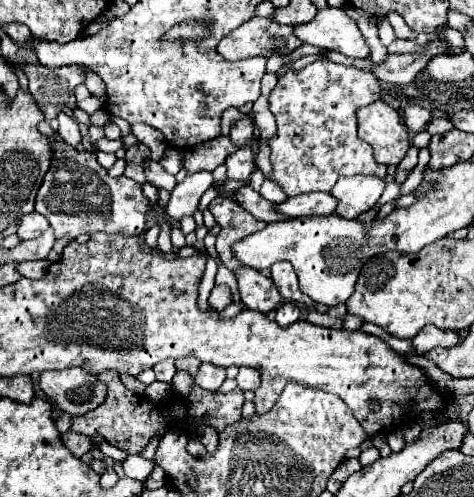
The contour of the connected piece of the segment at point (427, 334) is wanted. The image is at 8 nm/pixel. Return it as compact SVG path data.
M426 325L426 329L422 329L414 339L412 339L414 347L418 349L418 353L426 353L434 347L452 347L458 343L458 331L444 331L438 329L436 325Z

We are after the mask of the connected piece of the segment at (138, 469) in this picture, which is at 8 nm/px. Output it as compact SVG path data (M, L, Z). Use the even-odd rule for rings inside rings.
M128 455L126 461L122 463L122 467L124 467L126 477L144 481L144 479L150 475L150 471L152 471L154 461L146 461L146 459L142 459L140 455Z

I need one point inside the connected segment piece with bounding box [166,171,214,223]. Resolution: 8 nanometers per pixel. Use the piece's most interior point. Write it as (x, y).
(184, 201)

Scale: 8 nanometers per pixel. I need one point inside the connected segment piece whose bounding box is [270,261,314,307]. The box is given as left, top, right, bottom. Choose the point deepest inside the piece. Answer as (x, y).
(283, 275)

